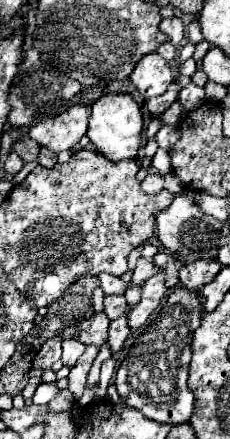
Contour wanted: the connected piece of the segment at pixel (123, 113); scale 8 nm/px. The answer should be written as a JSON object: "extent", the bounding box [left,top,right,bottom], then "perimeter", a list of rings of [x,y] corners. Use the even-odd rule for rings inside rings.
{"extent":[88,93,142,161],"perimeter":[[[108,93],[102,95],[92,105],[90,125],[88,125],[88,139],[96,147],[98,153],[102,153],[110,161],[122,161],[122,159],[136,159],[138,147],[140,147],[140,133],[142,133],[142,113],[138,103],[128,93]]]}

